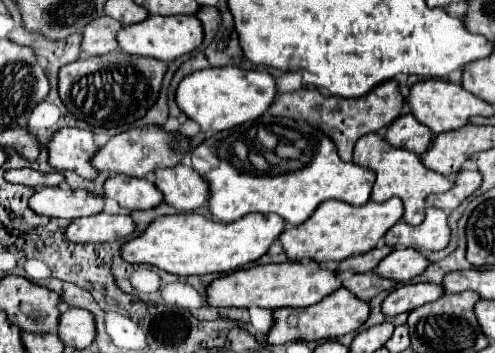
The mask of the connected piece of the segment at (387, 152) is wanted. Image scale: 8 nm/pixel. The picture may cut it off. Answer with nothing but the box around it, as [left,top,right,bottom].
[353,136,455,226]

